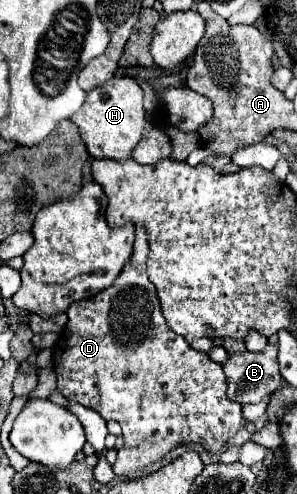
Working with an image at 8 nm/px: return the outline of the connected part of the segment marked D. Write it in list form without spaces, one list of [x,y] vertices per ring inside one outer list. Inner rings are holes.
[[[137,226],[135,250],[121,276],[117,276],[111,288],[93,296],[93,300],[79,300],[69,306],[69,322],[53,348],[53,366],[59,392],[67,400],[93,408],[105,420],[117,420],[121,424],[125,444],[119,450],[113,470],[117,476],[125,478],[131,478],[145,466],[159,462],[181,444],[201,444],[209,454],[219,454],[227,440],[233,438],[243,426],[241,404],[227,398],[227,384],[221,364],[213,362],[203,352],[191,350],[191,346],[167,326],[155,286],[149,282],[145,272],[147,254],[147,234],[141,226]]]

